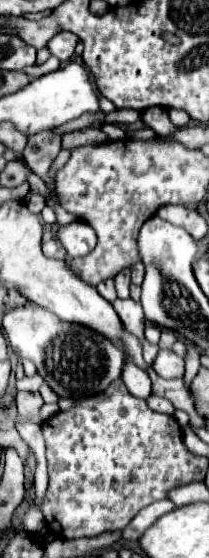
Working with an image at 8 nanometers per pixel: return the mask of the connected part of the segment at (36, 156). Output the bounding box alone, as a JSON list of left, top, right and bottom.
[23,131,61,205]

